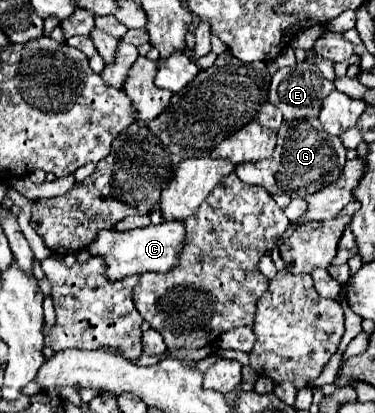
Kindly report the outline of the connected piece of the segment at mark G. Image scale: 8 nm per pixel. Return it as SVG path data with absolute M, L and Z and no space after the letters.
M317 118L287 120L281 124L281 128L277 132L277 146L275 146L271 158L259 160L259 162L245 162L243 166L235 166L235 174L247 184L263 186L271 194L287 194L291 198L303 198L305 194L315 194L317 190L321 190L323 186L327 186L339 178L339 174L343 172L343 166L345 166L345 152L347 150L343 148L341 140L337 136L327 134Z

